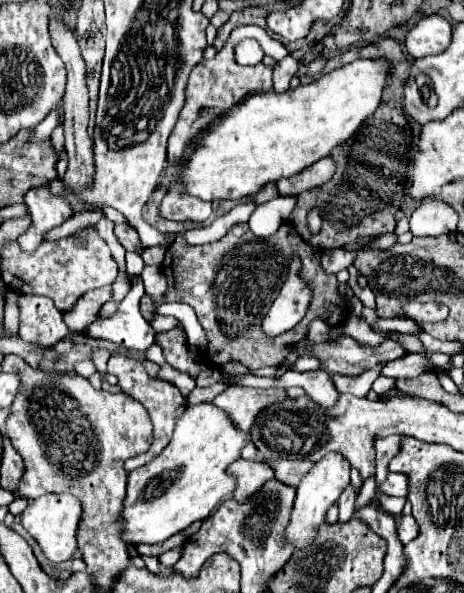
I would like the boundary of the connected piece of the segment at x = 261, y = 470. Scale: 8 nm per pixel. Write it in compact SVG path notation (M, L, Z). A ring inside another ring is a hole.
M238 458L238 462L234 462L234 466L230 466L230 474L234 474L234 480L236 480L234 500L238 500L238 502L244 502L248 498L248 494L252 496L254 490L260 490L264 486L266 480L274 478L274 472L266 464L254 462L254 460L244 460L244 458Z

